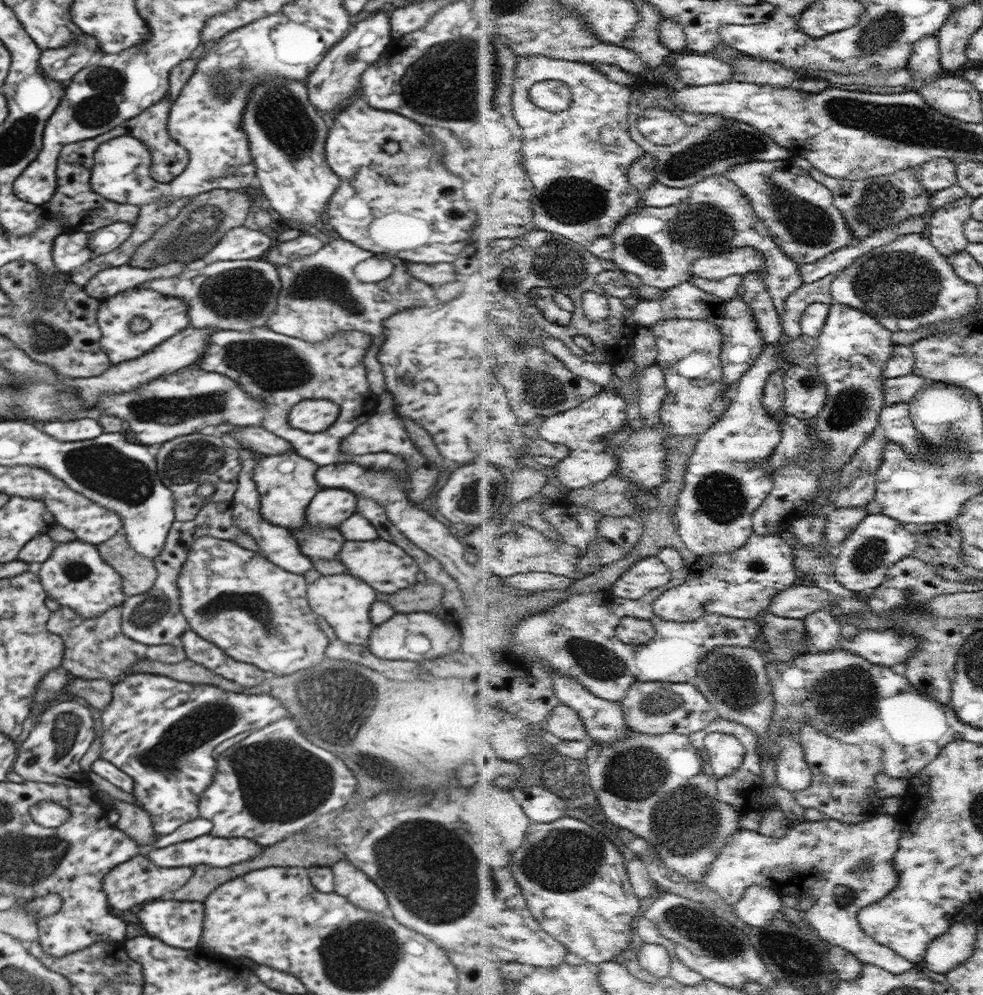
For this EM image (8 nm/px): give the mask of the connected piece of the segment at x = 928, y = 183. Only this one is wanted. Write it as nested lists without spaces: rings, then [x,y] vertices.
[[[936,157],[925,162],[919,168],[922,186],[931,193],[935,193],[957,184],[956,166],[955,160],[948,157]]]

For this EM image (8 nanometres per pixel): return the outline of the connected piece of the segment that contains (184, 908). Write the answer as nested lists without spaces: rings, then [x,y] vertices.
[[[155,899],[134,910],[134,916],[138,916],[137,923],[140,924],[142,930],[146,930],[149,937],[157,938],[168,946],[188,950],[199,944],[205,917],[205,905],[198,901]]]

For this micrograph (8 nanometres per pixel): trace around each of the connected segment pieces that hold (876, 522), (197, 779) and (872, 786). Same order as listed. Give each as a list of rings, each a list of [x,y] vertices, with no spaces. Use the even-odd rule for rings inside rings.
[[[883,512],[871,514],[835,555],[838,580],[854,592],[877,590],[889,576],[889,570],[897,562],[914,555],[920,545],[917,535],[904,522]]]
[[[152,673],[127,676],[113,684],[112,694],[110,704],[101,712],[104,728],[99,758],[111,762],[134,779],[133,795],[137,806],[151,816],[153,829],[158,835],[170,834],[184,822],[198,818],[198,800],[201,800],[200,794],[211,785],[216,768],[212,753],[218,744],[238,734],[260,730],[289,716],[283,704],[271,694],[226,691],[214,685],[196,686]],[[178,694],[184,694],[181,707],[176,707],[176,704],[172,704],[172,708],[166,706],[166,702]]]
[[[806,724],[801,734],[807,759],[813,770],[813,785],[806,791],[795,793],[798,802],[806,808],[817,808],[826,818],[838,819],[848,824],[860,824],[882,814],[886,799],[878,796],[878,774],[883,771],[884,751],[874,743],[847,744],[832,738]]]

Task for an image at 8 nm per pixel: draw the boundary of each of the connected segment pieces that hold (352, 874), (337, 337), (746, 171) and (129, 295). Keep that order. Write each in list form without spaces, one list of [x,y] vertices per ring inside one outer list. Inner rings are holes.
[[[345,859],[335,863],[331,870],[335,880],[335,894],[345,896],[354,906],[368,912],[389,912],[385,893],[362,870],[350,865]]]
[[[266,326],[249,331],[219,330],[209,338],[209,345],[197,362],[207,371],[234,379],[252,398],[261,400],[267,413],[260,425],[290,442],[293,450],[300,456],[315,462],[319,467],[334,462],[352,462],[377,471],[390,469],[397,472],[403,480],[409,498],[409,466],[399,454],[375,452],[347,455],[340,450],[343,440],[376,412],[378,396],[369,388],[367,368],[363,361],[372,343],[368,333],[357,330],[334,333],[328,340],[315,342],[287,337]],[[308,398],[332,401],[339,406],[337,419],[322,432],[301,431],[292,428],[288,422],[291,406]]]
[[[799,159],[746,163],[734,166],[734,170],[730,170],[727,176],[749,195],[757,213],[769,226],[775,242],[788,254],[788,257],[794,258],[800,266],[822,261],[830,254],[854,243],[855,232],[846,215],[837,205],[835,194],[825,183],[818,182],[810,172],[803,170]]]
[[[149,288],[129,289],[114,296],[102,298],[100,302],[97,310],[97,325],[101,330],[99,345],[114,365],[134,360],[150,352],[167,338],[173,337],[177,332],[190,326],[190,317],[184,300]],[[135,316],[143,316],[150,321],[150,328],[146,332],[136,334],[129,330],[129,324]]]

